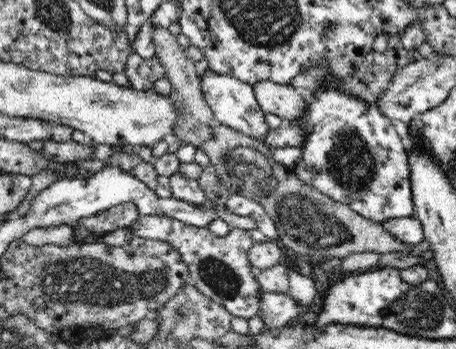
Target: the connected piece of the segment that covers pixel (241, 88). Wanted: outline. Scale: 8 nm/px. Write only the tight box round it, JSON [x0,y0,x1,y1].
[200,69,271,141]

